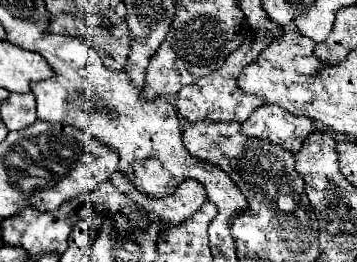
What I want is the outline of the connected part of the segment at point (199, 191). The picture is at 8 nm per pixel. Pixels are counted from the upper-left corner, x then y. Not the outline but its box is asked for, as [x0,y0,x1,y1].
[111,172,207,230]

